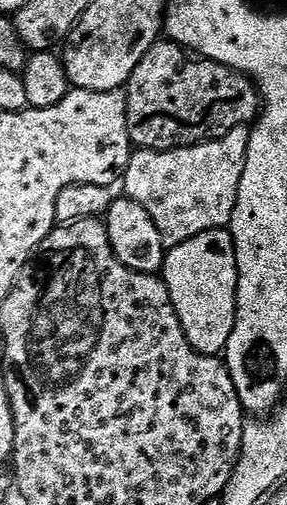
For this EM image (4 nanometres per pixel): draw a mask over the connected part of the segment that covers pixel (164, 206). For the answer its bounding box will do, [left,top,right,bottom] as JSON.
[123,126,249,248]

